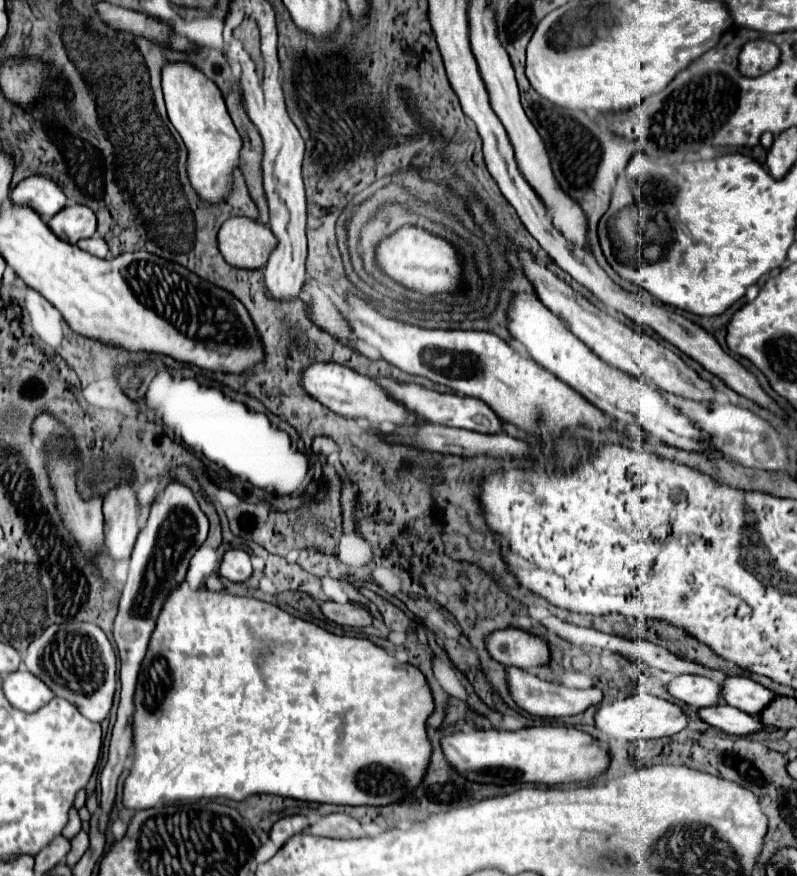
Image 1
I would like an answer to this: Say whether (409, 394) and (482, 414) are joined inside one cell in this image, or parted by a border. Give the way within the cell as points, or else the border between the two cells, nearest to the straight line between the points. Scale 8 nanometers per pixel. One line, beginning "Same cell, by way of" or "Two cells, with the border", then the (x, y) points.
Same cell, by way of (471, 410), (482, 410)

